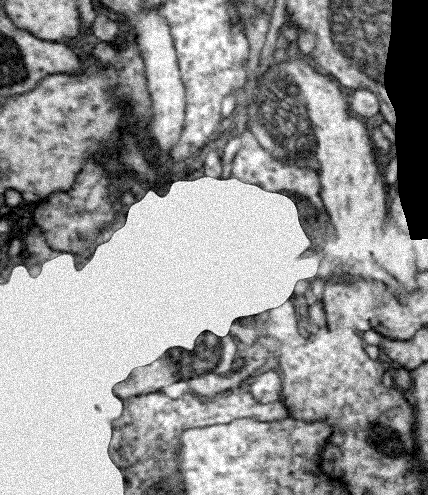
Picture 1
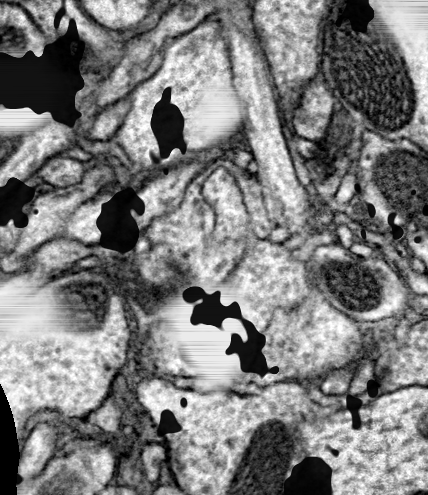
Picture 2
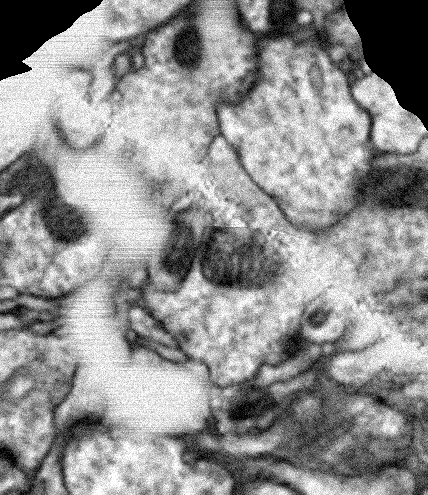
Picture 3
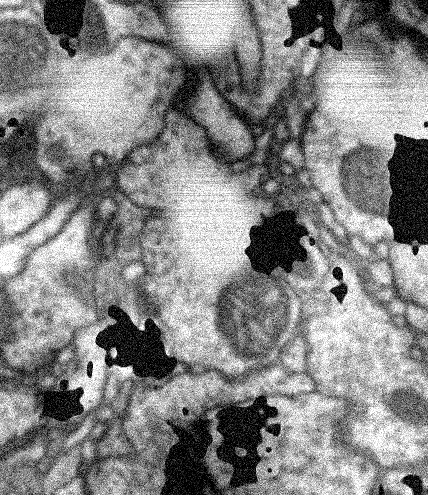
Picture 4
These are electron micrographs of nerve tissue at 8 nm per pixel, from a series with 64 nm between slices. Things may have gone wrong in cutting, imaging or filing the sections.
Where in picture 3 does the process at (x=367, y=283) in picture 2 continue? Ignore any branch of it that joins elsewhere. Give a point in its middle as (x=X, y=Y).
(x=174, y=245)

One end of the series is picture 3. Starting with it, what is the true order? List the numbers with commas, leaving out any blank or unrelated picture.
3, 4, 1, 2

